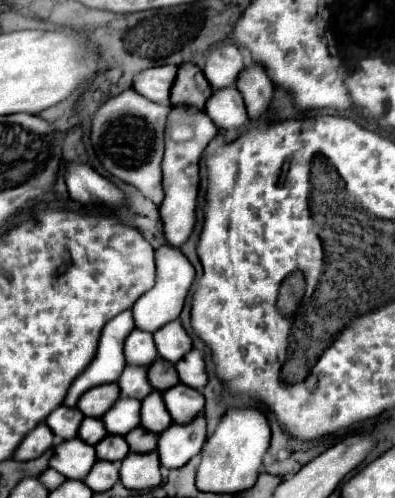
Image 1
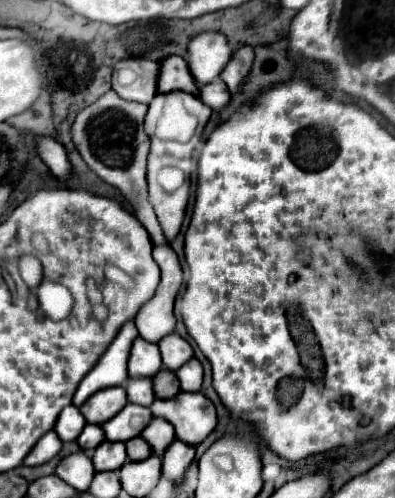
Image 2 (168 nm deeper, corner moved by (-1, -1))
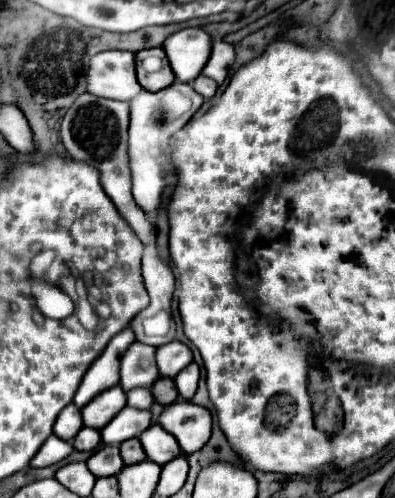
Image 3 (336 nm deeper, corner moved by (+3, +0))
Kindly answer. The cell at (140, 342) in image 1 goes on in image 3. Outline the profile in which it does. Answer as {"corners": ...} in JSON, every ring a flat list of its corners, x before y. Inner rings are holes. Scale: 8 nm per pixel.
{"corners":[[134,342,126,354,122,356,122,368,120,368,120,386,124,392,130,388,150,388,154,380,158,380,158,368,154,360,156,348]]}

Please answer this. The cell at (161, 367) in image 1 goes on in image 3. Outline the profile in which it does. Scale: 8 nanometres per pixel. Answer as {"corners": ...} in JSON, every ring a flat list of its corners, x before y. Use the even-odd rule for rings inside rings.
{"corners":[[158,378,150,390,154,394,154,400,162,406,168,406,168,404,176,402,176,398,178,398,178,390,176,390,172,378]]}

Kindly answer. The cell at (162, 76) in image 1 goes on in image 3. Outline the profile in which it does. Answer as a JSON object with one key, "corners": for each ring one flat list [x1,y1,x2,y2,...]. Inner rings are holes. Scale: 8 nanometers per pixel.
{"corners":[[106,50,92,56,86,72,86,92,110,100,132,100,142,92,136,80,134,54,122,50]]}

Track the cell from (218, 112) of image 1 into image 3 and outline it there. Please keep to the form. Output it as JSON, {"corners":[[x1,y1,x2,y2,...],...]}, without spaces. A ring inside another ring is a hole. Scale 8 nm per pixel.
{"corners":[[198,76,198,78,194,78,194,82,190,82,192,84,192,88,198,92,198,94,202,94,204,98,212,98,214,94,216,94,216,88,218,88,218,84,214,82,214,80,210,80,210,78,206,78,206,76]]}

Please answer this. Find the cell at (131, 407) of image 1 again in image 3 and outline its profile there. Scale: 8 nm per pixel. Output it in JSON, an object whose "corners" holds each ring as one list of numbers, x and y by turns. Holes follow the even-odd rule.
{"corners":[[122,408,110,422,100,430,104,444,122,444,124,440,138,438,150,426,150,412,136,408]]}

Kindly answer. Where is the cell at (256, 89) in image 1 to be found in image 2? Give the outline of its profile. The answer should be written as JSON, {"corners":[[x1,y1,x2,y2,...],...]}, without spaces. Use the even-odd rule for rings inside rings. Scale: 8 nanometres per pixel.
{"corners":[[246,45,246,47,236,49,232,61,226,65,226,69,220,75,232,95,240,93,240,87,244,85,250,69,252,69,252,63,254,63,254,49,252,47]]}

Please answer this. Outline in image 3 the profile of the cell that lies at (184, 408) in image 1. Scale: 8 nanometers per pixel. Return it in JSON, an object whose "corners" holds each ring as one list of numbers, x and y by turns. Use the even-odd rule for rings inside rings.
{"corners":[[186,400,166,406,158,422,178,440,184,454,200,450,212,432,212,414,206,408]]}

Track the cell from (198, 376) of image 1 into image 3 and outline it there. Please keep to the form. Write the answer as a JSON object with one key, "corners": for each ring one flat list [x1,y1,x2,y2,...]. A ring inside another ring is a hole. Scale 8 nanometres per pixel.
{"corners":[[196,362,188,364,176,378,176,388,178,388,178,394,184,398,184,400,192,400,192,396,196,394,196,388,198,388,198,366]]}

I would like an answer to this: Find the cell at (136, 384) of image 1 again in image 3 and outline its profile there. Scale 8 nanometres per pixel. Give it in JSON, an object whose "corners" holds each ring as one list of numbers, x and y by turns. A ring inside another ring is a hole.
{"corners":[[134,388,126,396,128,396,128,406,138,408,138,410,150,410,150,406,154,402,150,388]]}

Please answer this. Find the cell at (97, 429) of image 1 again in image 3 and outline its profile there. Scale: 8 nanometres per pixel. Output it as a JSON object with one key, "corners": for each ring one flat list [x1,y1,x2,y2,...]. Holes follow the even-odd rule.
{"corners":[[82,428,78,436,74,438,74,448,76,450,96,450,100,446,100,430,94,428]]}

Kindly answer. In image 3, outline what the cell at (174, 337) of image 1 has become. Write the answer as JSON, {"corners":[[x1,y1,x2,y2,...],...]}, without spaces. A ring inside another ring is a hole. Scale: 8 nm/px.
{"corners":[[174,340,170,344,164,344,156,350,156,364,160,376,170,376,174,378,186,364,192,362,192,352,186,344]]}

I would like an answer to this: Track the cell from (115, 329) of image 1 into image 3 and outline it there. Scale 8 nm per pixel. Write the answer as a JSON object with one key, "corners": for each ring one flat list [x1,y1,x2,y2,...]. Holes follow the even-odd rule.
{"corners":[[128,326,108,342,104,352,92,362,82,378,82,384,74,396,74,404,78,404,78,408,84,408,94,396,98,396,98,392,104,392,120,382,120,358,134,340,134,332]]}

